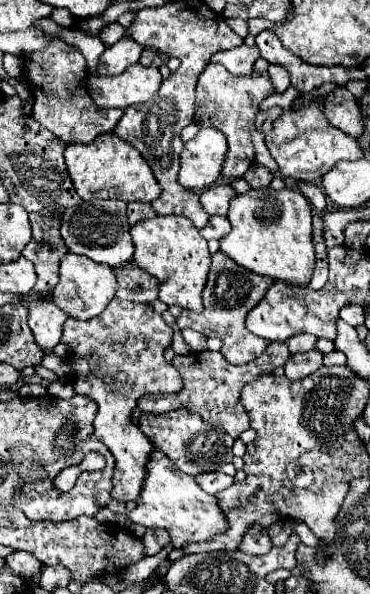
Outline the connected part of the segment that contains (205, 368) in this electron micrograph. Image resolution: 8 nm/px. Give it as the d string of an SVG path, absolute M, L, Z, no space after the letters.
M285 343L269 345L257 359L245 363L245 365L231 365L219 351L203 351L203 353L189 353L189 355L175 355L171 365L179 371L183 379L183 389L179 393L165 393L165 395L145 395L137 401L137 407L143 413L169 413L173 409L185 407L193 409L195 413L201 413L205 421L209 421L215 427L221 427L227 431L233 439L237 439L245 429L249 429L249 417L239 403L241 387L261 373L271 373L277 367L285 365L285 361L291 357Z

